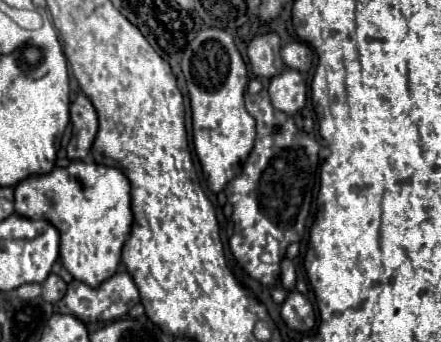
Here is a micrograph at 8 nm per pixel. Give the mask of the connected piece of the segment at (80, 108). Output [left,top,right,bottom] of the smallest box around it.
[67,93,97,161]

